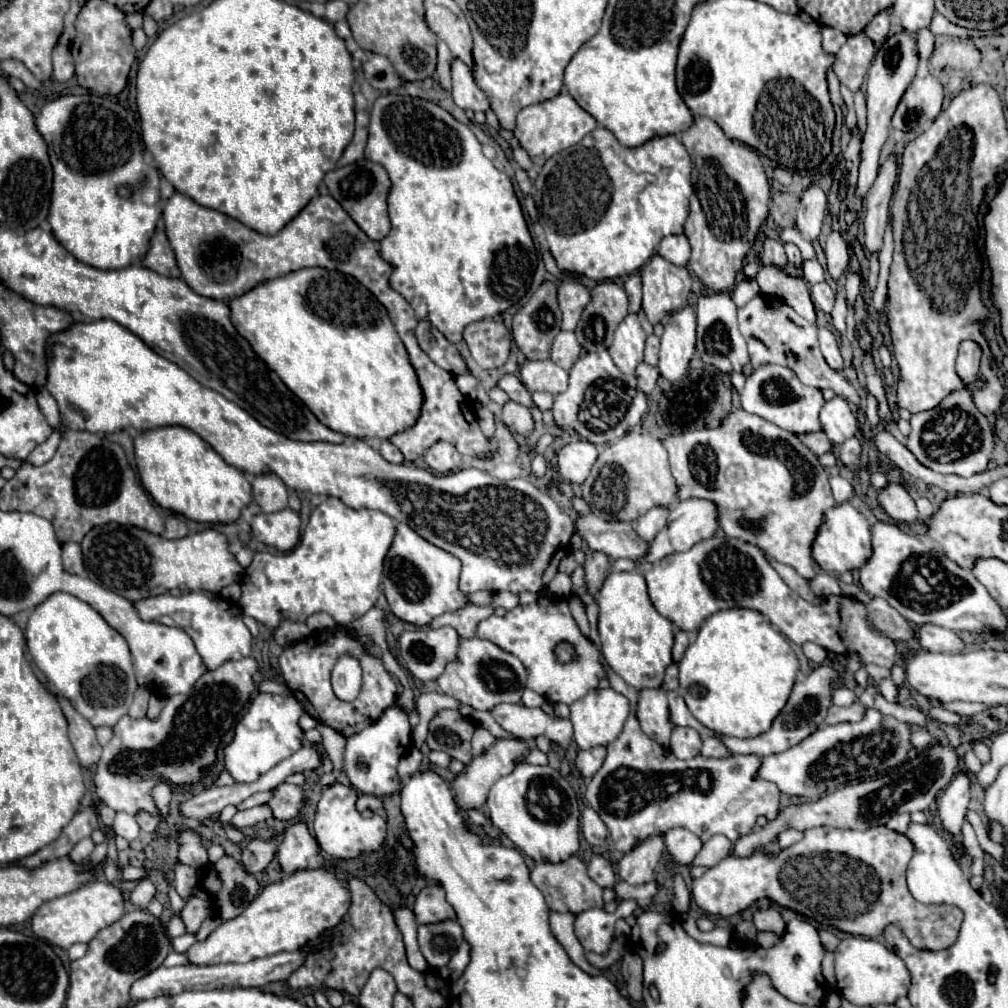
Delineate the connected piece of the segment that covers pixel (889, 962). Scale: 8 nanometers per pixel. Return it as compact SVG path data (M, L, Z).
M846 937L834 951L836 957L836 979L840 995L852 1003L862 1007L874 1007L880 1003L894 1005L896 999L908 995L910 987L910 973L904 961L894 953L888 951L884 943L866 937Z

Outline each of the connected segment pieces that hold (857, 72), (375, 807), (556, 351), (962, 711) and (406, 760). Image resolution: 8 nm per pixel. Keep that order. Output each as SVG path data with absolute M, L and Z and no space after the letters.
M864 33L850 35L842 49L836 53L834 73L838 75L840 83L850 87L852 91L858 91L874 55L876 47Z
M362 795L362 797L358 797L358 803L356 803L356 807L358 807L358 811L364 811L364 809L370 809L370 811L380 811L382 807L384 807L384 803L382 803L382 799L380 797L376 797L376 795Z
M560 331L552 345L552 361L560 363L560 367L564 367L568 371L580 357L580 351L582 351L582 347L576 341L576 335L570 331Z
M956 701L956 703L940 703L940 705L944 709L948 709L948 711L954 711L958 715L962 715L962 717L976 715L976 713L980 713L980 711L986 709L986 705L982 705L982 703L960 703L960 701Z
M412 749L408 755L404 755L402 761L398 763L398 779L404 781L404 779L412 777L418 771L420 761L422 761L422 755L420 755L418 749Z

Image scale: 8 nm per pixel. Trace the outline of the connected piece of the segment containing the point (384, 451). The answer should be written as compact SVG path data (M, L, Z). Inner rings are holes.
M382 441L382 445L380 445L380 455L382 455L386 461L390 461L390 463L402 463L402 461L404 461L402 453L398 451L398 447L394 447L394 445L388 443L388 441Z

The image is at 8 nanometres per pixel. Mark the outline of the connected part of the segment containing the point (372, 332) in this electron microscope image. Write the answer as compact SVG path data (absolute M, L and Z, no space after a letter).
M322 267L300 269L260 283L228 305L236 331L248 339L258 357L280 375L284 385L306 403L318 421L332 431L358 439L390 439L404 431L404 427L412 427L420 417L420 403L424 399L406 347L384 305L354 277Z

